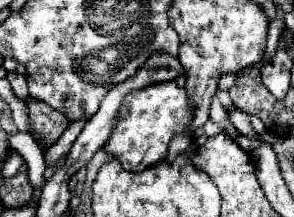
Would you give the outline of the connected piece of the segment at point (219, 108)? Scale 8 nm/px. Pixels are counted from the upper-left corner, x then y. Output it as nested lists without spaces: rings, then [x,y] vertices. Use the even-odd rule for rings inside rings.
[[[215,96],[215,98],[213,98],[213,102],[211,102],[211,120],[213,120],[215,124],[219,124],[223,132],[227,132],[231,138],[235,138],[237,130],[235,130],[235,128],[233,128],[233,124],[229,122],[227,112],[225,112],[225,108],[223,108],[223,104],[221,104],[221,100],[219,100],[217,96]]]

